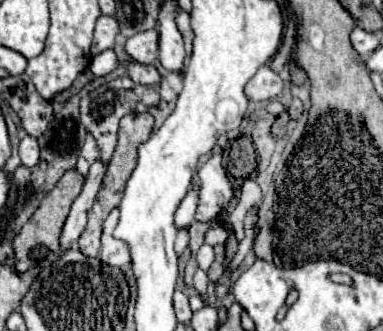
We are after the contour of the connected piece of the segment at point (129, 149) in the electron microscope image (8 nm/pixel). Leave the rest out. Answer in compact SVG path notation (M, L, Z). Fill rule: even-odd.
M128 113L126 117L122 117L120 121L120 131L118 131L118 145L116 151L112 155L112 161L106 167L106 177L102 183L102 189L98 193L98 199L94 203L94 207L88 211L88 225L84 229L84 233L78 239L80 251L88 257L96 257L98 249L100 249L100 237L102 237L102 223L108 217L108 213L118 205L118 201L122 199L122 189L126 189L126 181L130 179L130 173L134 171L134 165L138 163L138 145L142 145L142 141L148 141L150 133L154 127L154 117L150 113Z

